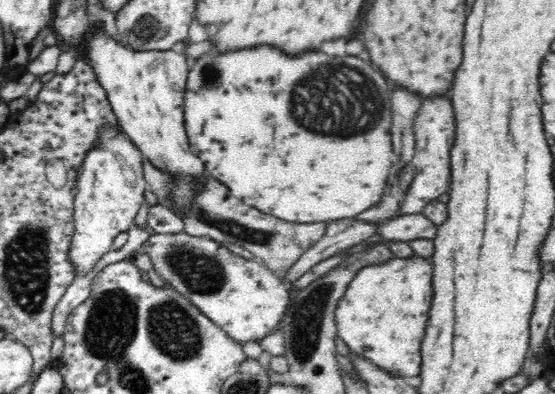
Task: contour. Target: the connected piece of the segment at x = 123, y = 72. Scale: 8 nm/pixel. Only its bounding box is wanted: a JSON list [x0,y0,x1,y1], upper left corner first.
[85,26,205,209]

